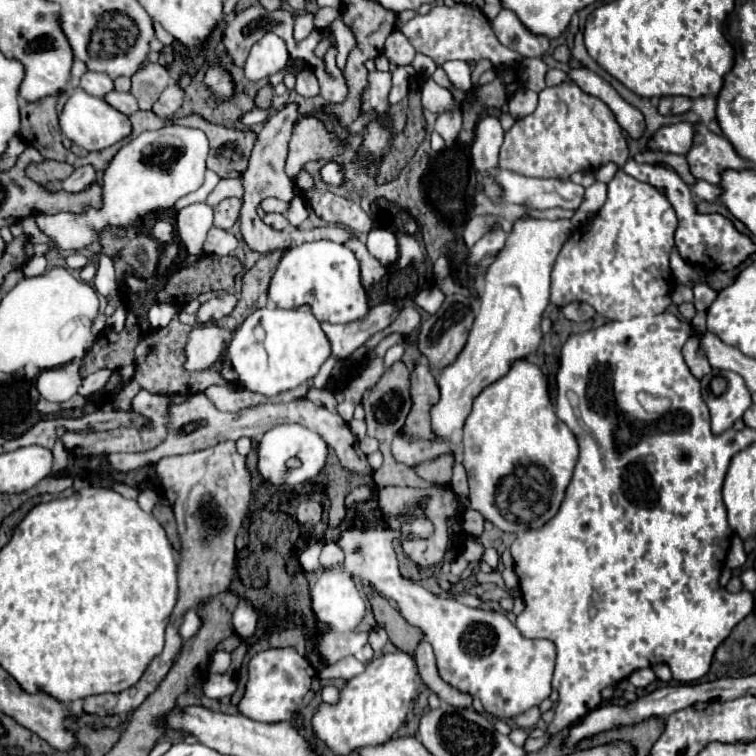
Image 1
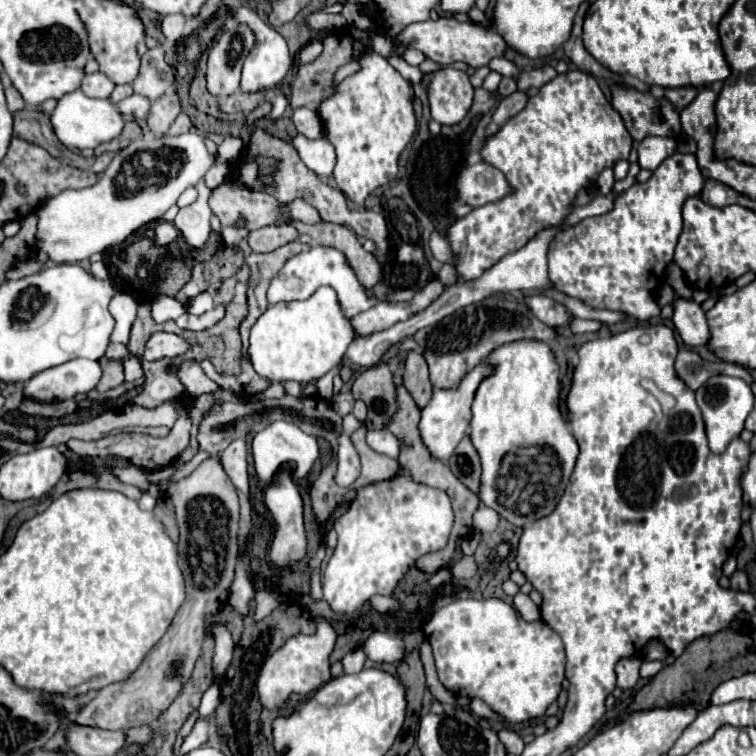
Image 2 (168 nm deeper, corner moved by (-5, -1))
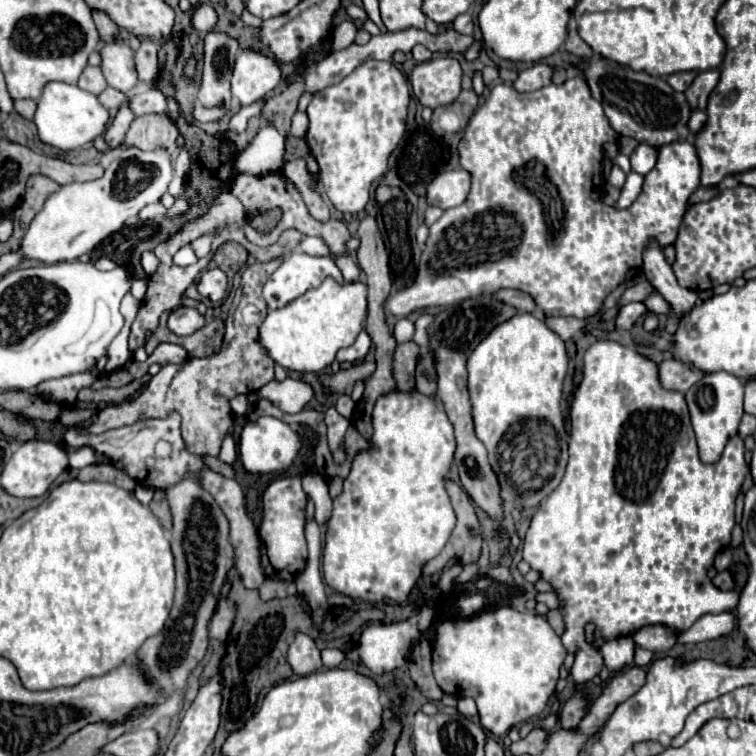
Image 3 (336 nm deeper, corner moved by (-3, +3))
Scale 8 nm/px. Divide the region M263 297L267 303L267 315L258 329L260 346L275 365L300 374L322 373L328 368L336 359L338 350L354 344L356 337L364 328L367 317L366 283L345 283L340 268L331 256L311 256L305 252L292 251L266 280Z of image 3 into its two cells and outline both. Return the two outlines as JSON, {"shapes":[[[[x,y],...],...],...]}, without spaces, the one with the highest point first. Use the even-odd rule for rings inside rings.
{"shapes":[[[[292,251],[284,257],[282,264],[276,268],[276,271],[266,280],[263,286],[263,297],[267,303],[267,309],[286,306],[292,300],[303,296],[307,290],[320,286],[324,279],[329,277],[336,280],[337,284],[345,284],[344,276],[331,256],[311,256],[305,252]]],[[[332,277],[325,278],[320,286],[307,290],[303,296],[292,300],[286,306],[267,309],[267,315],[258,329],[260,346],[267,352],[269,359],[275,362],[275,365],[282,366],[286,370],[300,374],[304,374],[304,372],[322,373],[334,362],[338,350],[354,344],[356,337],[364,328],[367,310],[366,283],[353,282],[353,284],[341,285],[337,284]]]]}

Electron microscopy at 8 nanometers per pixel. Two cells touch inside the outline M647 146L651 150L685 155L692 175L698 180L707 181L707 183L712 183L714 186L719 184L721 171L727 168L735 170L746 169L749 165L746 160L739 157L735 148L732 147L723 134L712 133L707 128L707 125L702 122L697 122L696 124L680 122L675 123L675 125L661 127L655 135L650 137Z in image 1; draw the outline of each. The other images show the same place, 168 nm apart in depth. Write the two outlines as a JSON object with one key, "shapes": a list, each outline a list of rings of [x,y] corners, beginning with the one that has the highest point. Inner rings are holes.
{"shapes":[[[[690,122],[667,125],[650,137],[647,146],[651,150],[687,156],[693,147],[696,133],[695,124]]],[[[697,122],[695,128],[697,133],[694,144],[686,156],[687,164],[695,178],[716,186],[719,184],[721,171],[727,168],[747,168],[749,163],[739,157],[723,134],[712,133],[702,122]]]]}

